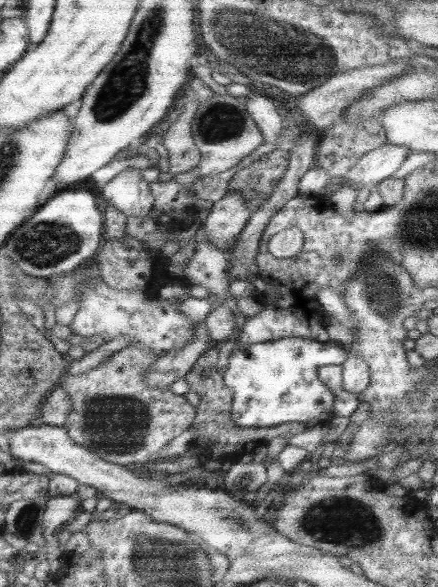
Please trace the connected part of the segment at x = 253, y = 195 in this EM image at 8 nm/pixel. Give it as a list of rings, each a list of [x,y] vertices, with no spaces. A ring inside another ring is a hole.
[[[282,151],[262,154],[250,165],[236,171],[228,183],[228,193],[238,193],[254,212],[270,196],[282,176]]]

